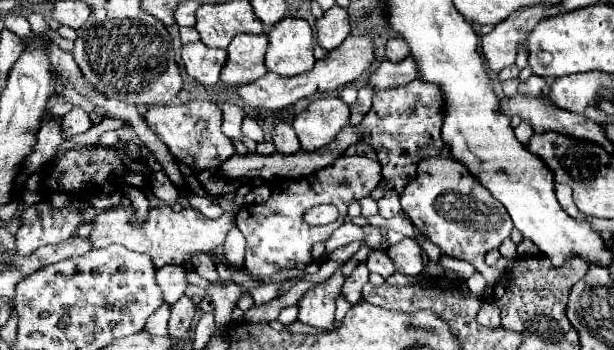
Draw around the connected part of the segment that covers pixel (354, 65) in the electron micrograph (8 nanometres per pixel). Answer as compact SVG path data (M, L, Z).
M349 35L345 43L341 43L337 49L327 53L325 59L319 59L311 71L301 73L297 77L281 77L281 75L275 75L275 73L267 73L265 77L261 77L255 83L239 85L237 93L251 107L285 109L285 107L293 105L295 101L299 101L303 97L309 97L309 95L315 95L315 93L325 93L325 91L335 91L335 89L359 79L361 73L365 69L369 69L369 65L373 61L375 61L375 47L373 47L371 35L359 35L359 37Z

